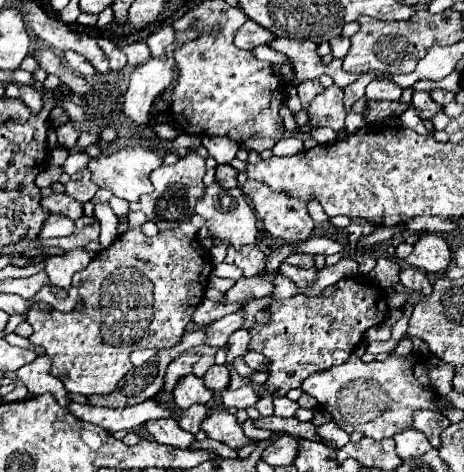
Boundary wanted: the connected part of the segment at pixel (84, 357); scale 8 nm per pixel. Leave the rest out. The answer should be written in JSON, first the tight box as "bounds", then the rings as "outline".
{"bounds":[27,213,213,397],"outline":[[[129,213],[131,229],[119,235],[107,249],[101,249],[85,269],[73,275],[73,285],[79,287],[79,299],[83,303],[81,309],[59,313],[55,309],[47,311],[47,305],[37,303],[27,313],[27,323],[33,327],[29,341],[45,349],[47,357],[51,359],[49,373],[61,379],[69,393],[87,397],[115,391],[117,383],[131,369],[129,355],[135,351],[135,347],[169,347],[171,343],[179,343],[179,335],[183,335],[193,311],[203,301],[203,293],[213,271],[211,255],[197,239],[199,227],[205,225],[203,219],[193,215],[179,227],[159,231],[155,237],[141,233],[139,227],[143,221],[143,213]]]}

